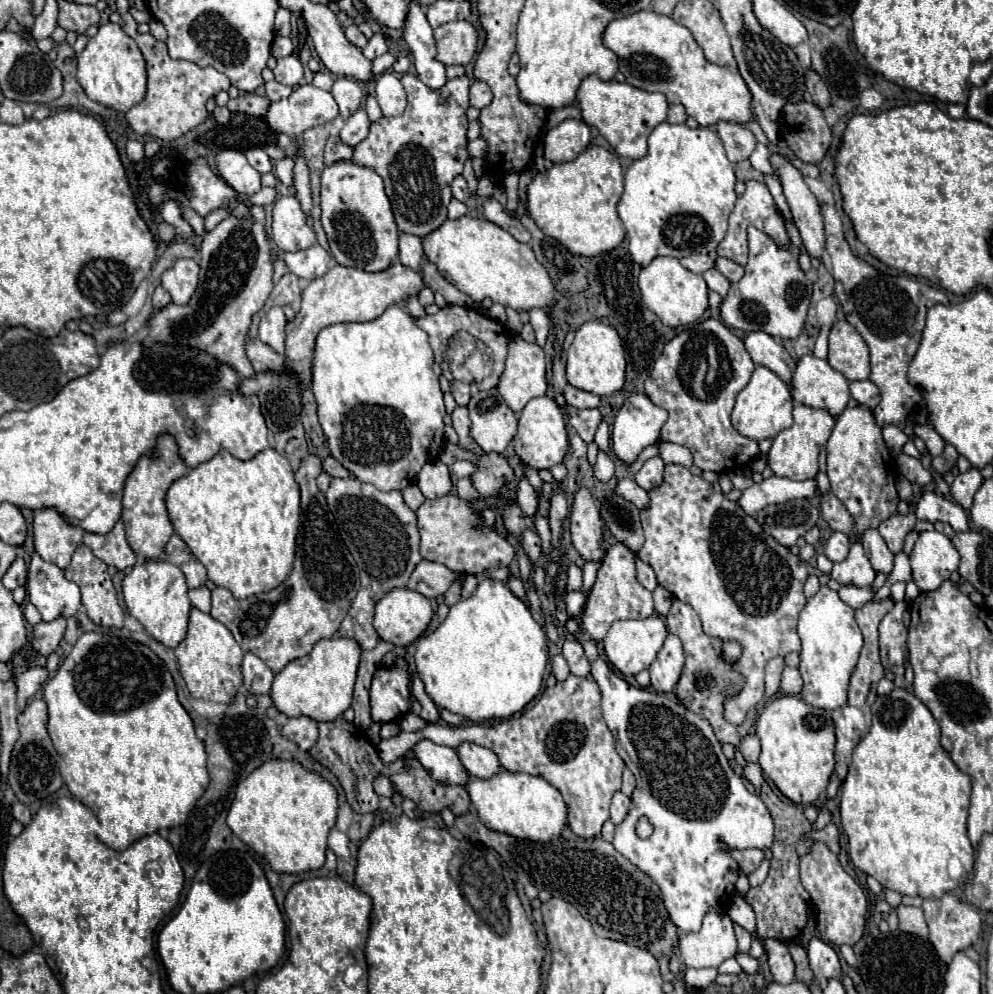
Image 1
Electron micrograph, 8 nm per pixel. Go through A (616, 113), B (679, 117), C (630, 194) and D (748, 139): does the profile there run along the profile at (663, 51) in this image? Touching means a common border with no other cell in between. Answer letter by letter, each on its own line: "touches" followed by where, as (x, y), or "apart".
A: touches (648, 91)
B: touches (682, 105)
C: touches (707, 126)
D: touches (729, 121)

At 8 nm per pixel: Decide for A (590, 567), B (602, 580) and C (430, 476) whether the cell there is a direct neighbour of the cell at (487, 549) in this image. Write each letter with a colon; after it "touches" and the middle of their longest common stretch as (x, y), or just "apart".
A: apart
B: apart
C: touches (440, 496)

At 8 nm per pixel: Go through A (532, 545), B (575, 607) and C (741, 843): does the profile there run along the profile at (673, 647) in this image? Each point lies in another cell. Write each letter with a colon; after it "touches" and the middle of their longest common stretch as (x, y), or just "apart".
A: apart
B: apart
C: touches (660, 692)

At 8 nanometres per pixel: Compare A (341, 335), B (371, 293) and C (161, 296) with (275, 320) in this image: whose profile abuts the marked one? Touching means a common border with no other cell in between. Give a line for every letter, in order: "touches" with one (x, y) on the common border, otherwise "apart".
A: apart
B: touches (285, 338)
C: apart

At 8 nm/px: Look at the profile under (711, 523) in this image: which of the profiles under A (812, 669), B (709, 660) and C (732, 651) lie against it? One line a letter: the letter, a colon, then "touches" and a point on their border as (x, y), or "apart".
A: touches (797, 625)
B: touches (734, 696)
C: touches (740, 645)

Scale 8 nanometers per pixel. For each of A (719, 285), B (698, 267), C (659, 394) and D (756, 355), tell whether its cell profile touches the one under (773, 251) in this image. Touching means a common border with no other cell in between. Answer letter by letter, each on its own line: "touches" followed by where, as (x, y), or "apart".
A: touches (728, 290)
B: apart
C: touches (726, 324)
D: touches (763, 331)

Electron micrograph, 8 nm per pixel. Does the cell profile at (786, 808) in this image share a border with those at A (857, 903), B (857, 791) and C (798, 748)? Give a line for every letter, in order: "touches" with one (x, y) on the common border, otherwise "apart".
A: touches (801, 881)
B: apart
C: touches (785, 795)

